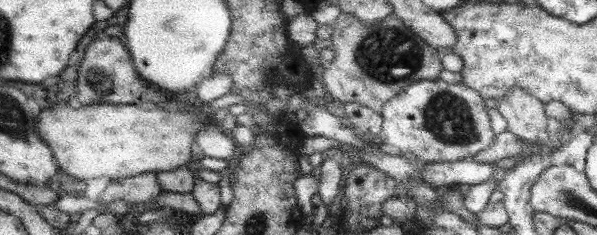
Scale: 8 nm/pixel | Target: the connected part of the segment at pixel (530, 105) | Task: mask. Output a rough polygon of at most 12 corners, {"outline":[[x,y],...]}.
{"outline":[[514,87],[498,99],[507,131],[526,144],[546,128],[544,103]]}

